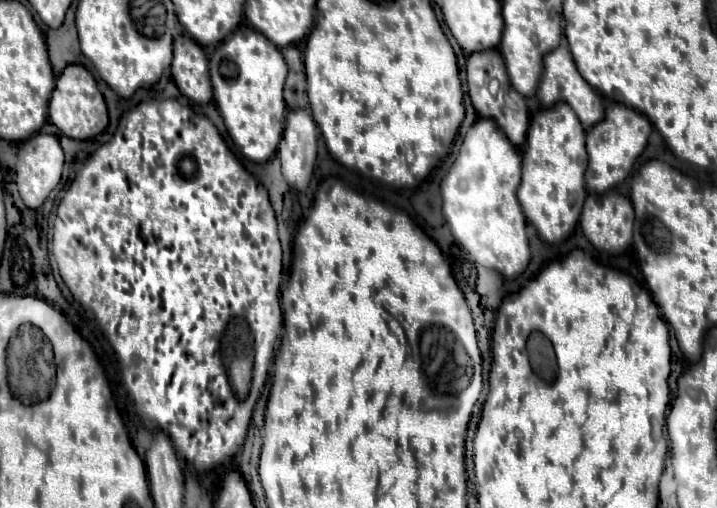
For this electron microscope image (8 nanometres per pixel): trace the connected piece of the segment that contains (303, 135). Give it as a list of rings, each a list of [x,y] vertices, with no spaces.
[[[287,112],[277,158],[281,160],[281,172],[285,182],[293,190],[305,192],[313,176],[317,158],[317,126],[311,112]]]

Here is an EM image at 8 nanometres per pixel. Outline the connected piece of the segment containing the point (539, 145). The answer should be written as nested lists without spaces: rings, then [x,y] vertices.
[[[551,108],[551,112],[539,110],[531,120],[523,148],[523,178],[517,198],[527,222],[535,226],[537,234],[547,244],[563,242],[579,220],[587,196],[583,184],[587,150],[583,140],[585,130],[579,120],[575,120],[575,112],[571,112],[571,108]]]

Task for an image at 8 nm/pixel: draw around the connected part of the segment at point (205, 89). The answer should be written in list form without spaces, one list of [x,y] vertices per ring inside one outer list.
[[[187,34],[177,36],[173,42],[171,76],[181,94],[193,100],[195,104],[211,102],[213,92],[207,56],[203,48],[199,48],[199,44],[195,44],[195,40],[191,40],[191,36]]]

